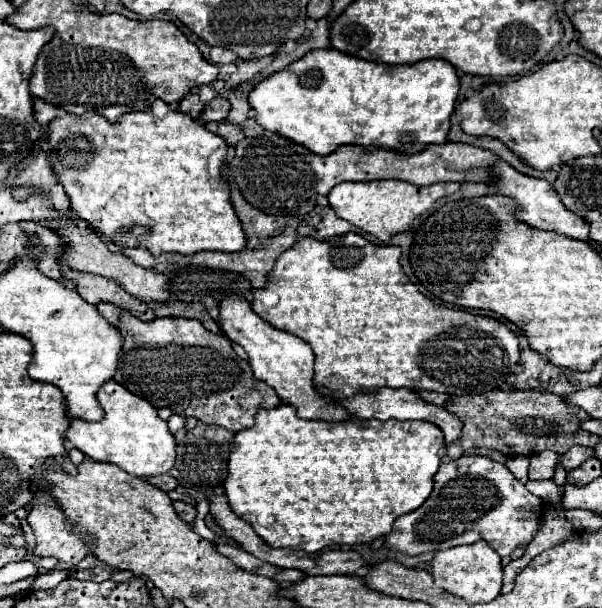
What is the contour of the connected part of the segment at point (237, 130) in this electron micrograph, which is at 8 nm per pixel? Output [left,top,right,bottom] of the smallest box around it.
[206,122,244,146]

